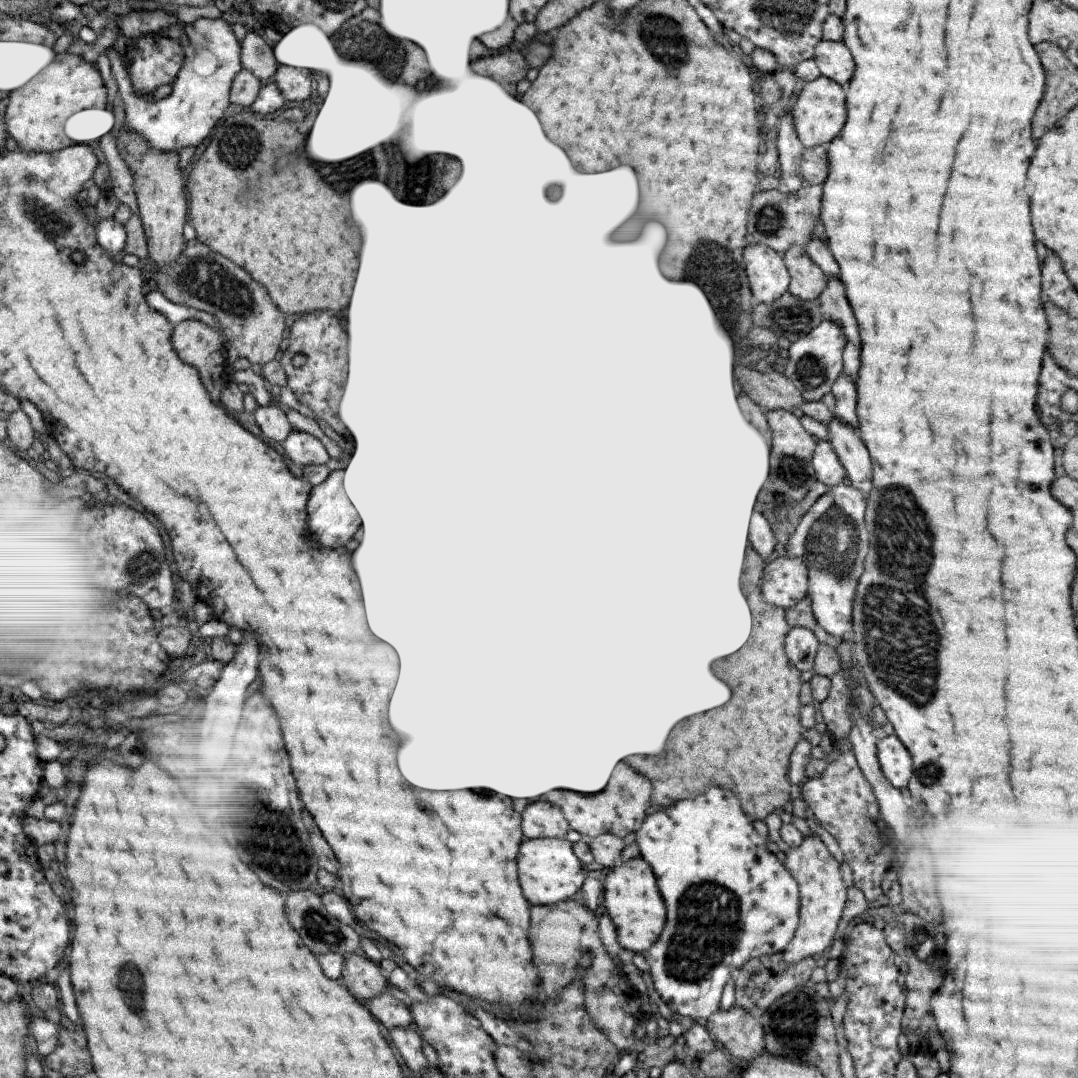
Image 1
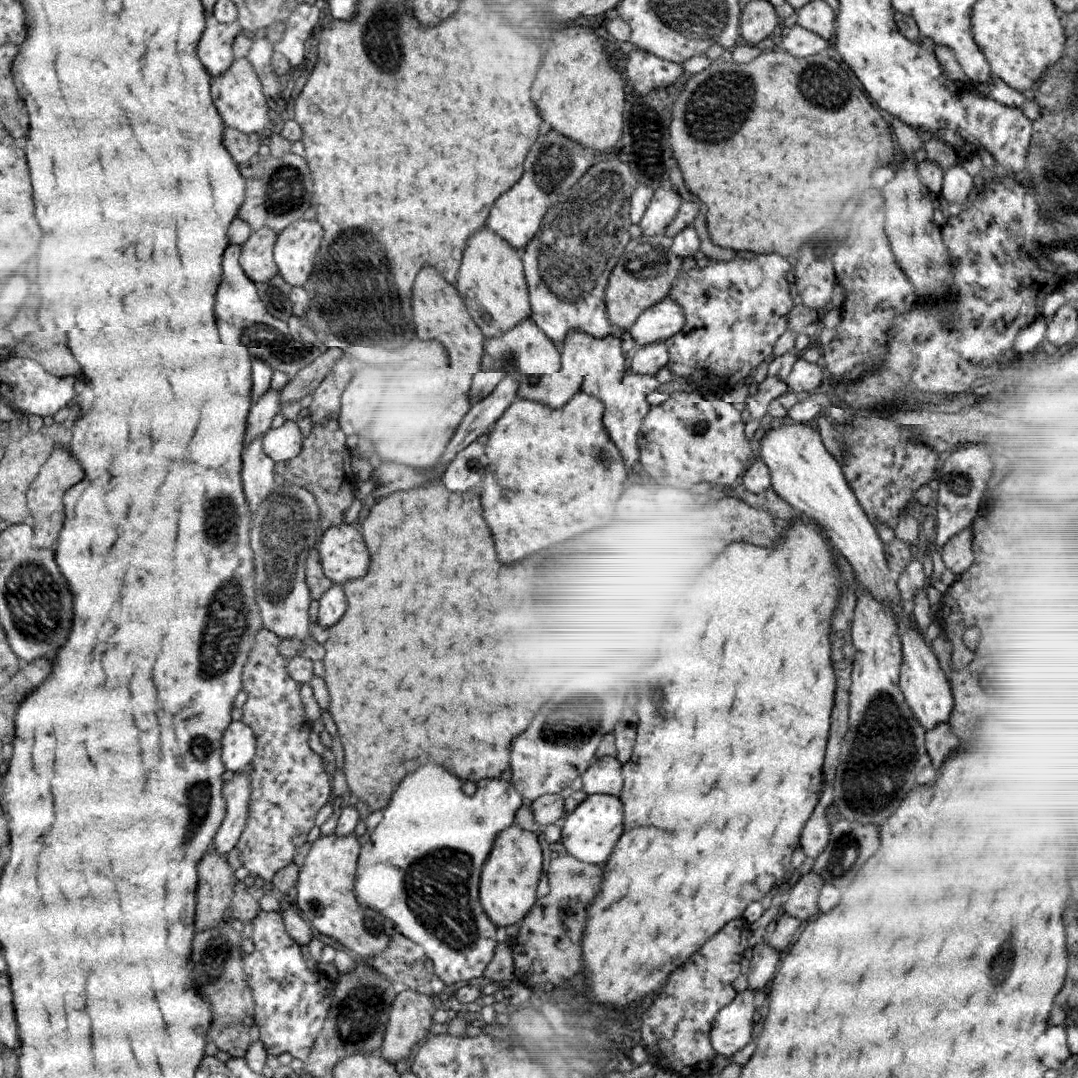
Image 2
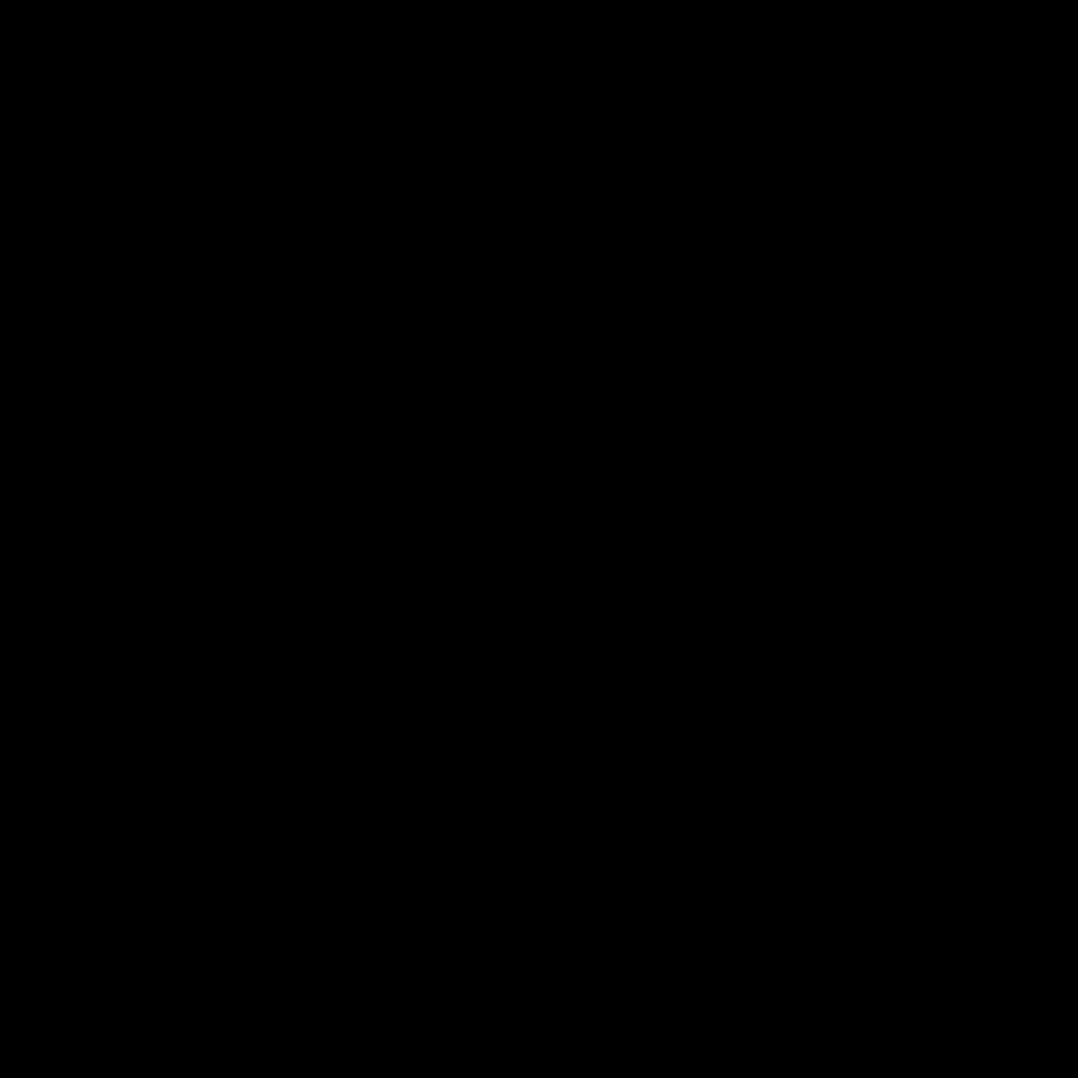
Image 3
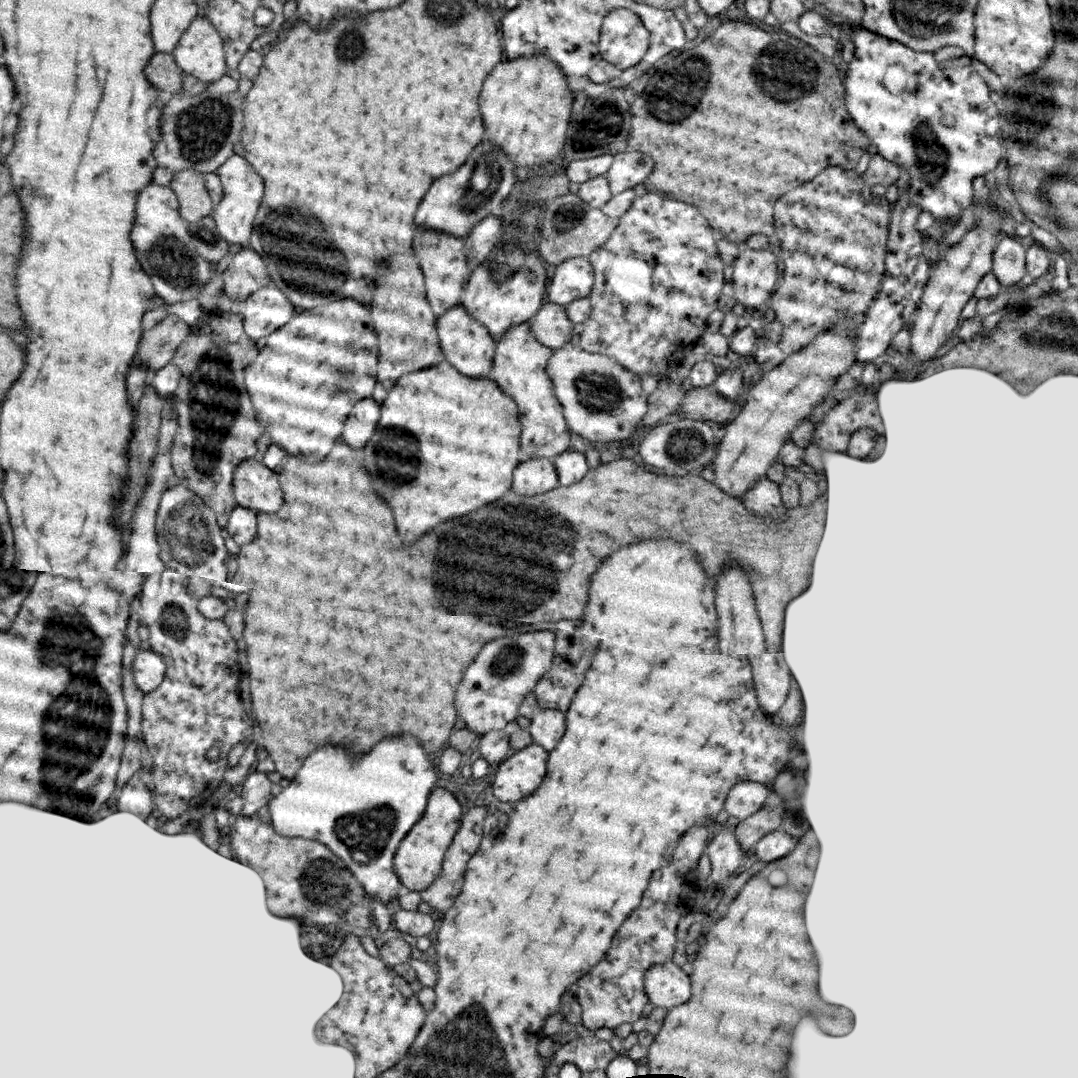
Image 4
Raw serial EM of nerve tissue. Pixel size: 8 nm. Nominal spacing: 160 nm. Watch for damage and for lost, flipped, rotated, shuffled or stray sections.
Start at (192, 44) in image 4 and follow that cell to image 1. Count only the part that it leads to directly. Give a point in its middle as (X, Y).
(817, 114)

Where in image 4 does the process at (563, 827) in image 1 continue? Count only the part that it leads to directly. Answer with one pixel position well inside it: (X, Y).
(545, 728)

